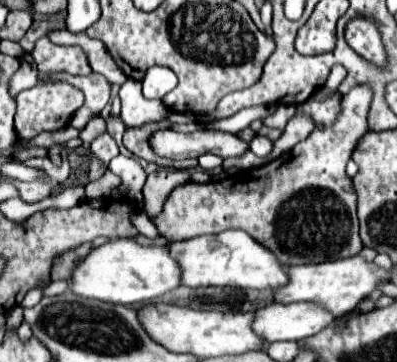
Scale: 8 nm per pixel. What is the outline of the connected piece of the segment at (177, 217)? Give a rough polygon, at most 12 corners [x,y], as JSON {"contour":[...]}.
{"contour":[[369,85],[275,161],[175,187],[167,241],[241,229],[281,265],[359,255],[345,165]]}

